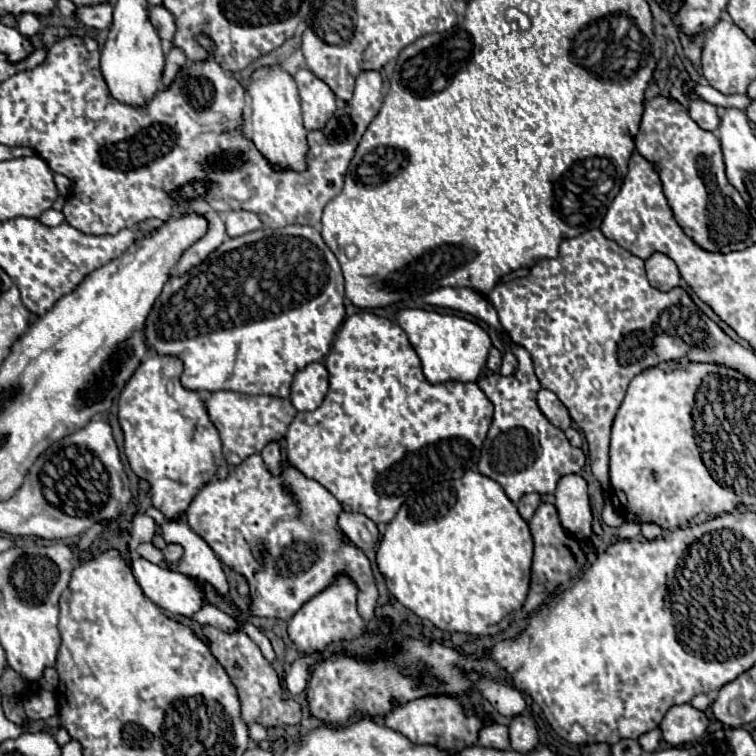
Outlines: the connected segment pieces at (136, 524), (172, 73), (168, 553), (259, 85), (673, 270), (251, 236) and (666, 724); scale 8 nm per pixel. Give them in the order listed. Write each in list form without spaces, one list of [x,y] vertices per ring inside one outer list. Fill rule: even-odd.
[[[137,512],[132,518],[131,538],[127,543],[129,553],[136,550],[139,544],[149,542],[155,535],[155,522],[144,513]]]
[[[170,47],[166,53],[166,65],[164,65],[164,73],[162,73],[162,83],[170,85],[172,79],[176,77],[176,73],[186,65],[186,55],[182,49],[178,47]]]
[[[168,545],[162,553],[164,553],[166,563],[178,563],[182,559],[182,555],[184,555],[184,549],[180,545]]]
[[[280,65],[260,67],[254,69],[248,83],[250,95],[250,123],[252,123],[252,141],[258,151],[272,161],[278,169],[304,169],[304,153],[308,153],[306,143],[306,129],[302,125],[302,111],[300,111],[300,97],[296,83],[288,71]]]
[[[652,253],[644,261],[644,267],[646,267],[646,277],[648,277],[652,287],[656,287],[660,291],[668,291],[668,289],[680,285],[678,267],[676,267],[676,263],[668,255]]]
[[[288,225],[282,229],[274,229],[274,231],[270,227],[262,227],[262,229],[250,231],[246,235],[226,239],[216,251],[212,251],[212,263],[208,257],[206,261],[192,267],[184,275],[170,275],[160,297],[156,299],[154,307],[148,313],[148,319],[144,325],[144,335],[146,335],[146,343],[158,355],[174,355],[182,361],[184,371],[180,375],[180,383],[184,389],[198,391],[198,393],[204,393],[204,391],[214,393],[214,391],[226,389],[226,391],[240,391],[246,395],[272,395],[272,397],[288,399],[294,373],[302,371],[308,363],[322,361],[328,355],[332,339],[344,321],[344,313],[346,313],[346,309],[344,309],[344,279],[340,277],[340,265],[338,265],[334,253],[324,245],[320,233],[314,227],[304,227],[304,225]]]
[[[674,705],[664,715],[660,729],[664,741],[670,745],[682,745],[698,739],[708,729],[708,717],[692,705]]]

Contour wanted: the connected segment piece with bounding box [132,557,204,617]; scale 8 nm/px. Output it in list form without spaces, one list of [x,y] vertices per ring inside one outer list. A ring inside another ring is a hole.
[[[142,557],[132,559],[132,571],[144,595],[168,613],[192,617],[204,603],[204,591],[186,575]]]

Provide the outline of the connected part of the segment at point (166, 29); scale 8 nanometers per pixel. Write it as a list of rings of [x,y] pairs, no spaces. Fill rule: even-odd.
[[[164,5],[150,7],[150,21],[156,27],[160,39],[172,41],[172,37],[176,33],[176,23],[174,23],[174,15]]]

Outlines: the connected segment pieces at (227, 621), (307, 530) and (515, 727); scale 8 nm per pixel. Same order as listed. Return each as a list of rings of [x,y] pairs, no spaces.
[[[204,605],[196,615],[194,615],[194,619],[202,625],[212,625],[212,627],[216,627],[216,629],[220,629],[220,631],[226,631],[226,633],[234,633],[236,629],[238,629],[238,623],[236,623],[236,619],[234,617],[230,617],[228,613],[224,613],[224,611],[220,611],[220,609],[216,609],[216,607],[212,607],[212,605]]]
[[[260,455],[244,459],[226,479],[208,483],[186,511],[190,529],[212,547],[220,561],[246,577],[252,595],[250,615],[288,621],[338,575],[348,575],[358,587],[358,613],[370,621],[378,601],[376,581],[368,557],[344,543],[338,527],[340,513],[338,499],[318,481],[304,477],[286,461],[282,461],[282,473],[272,475]]]
[[[516,715],[512,719],[512,723],[508,725],[508,729],[510,729],[510,747],[514,751],[528,753],[528,751],[532,751],[536,747],[538,731],[536,731],[536,725],[534,725],[532,717]]]

